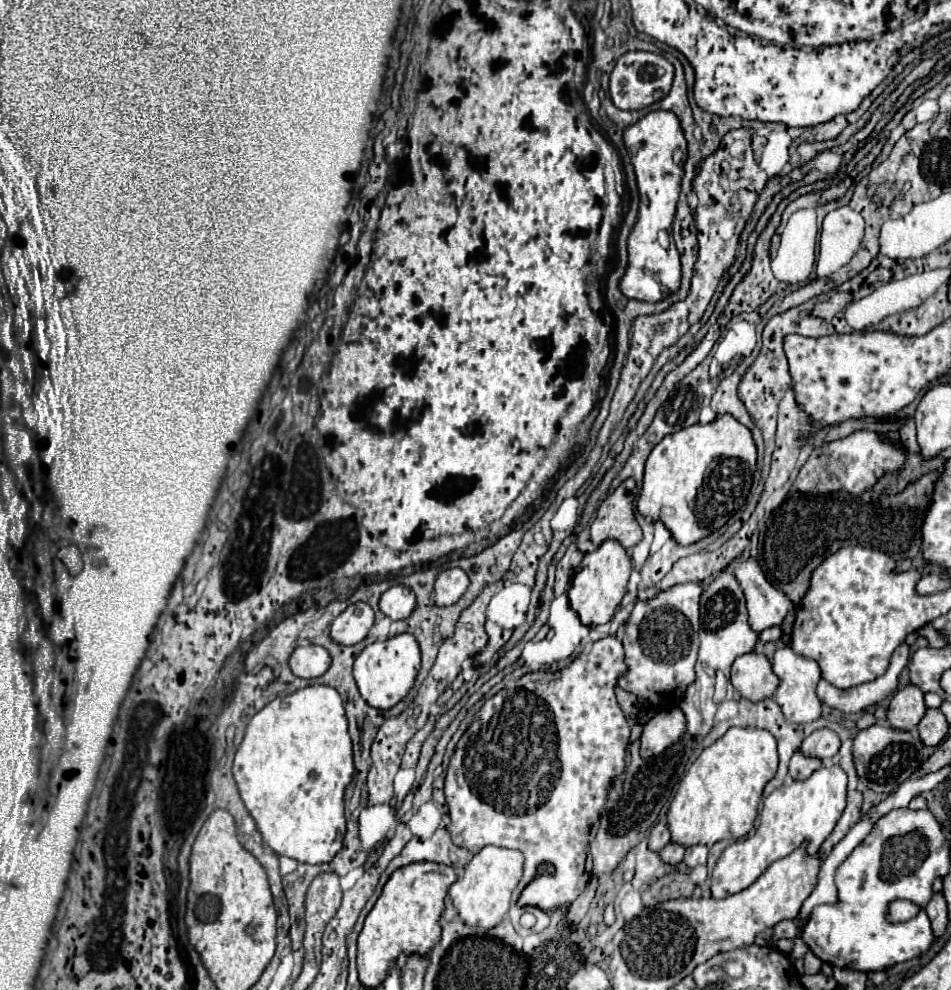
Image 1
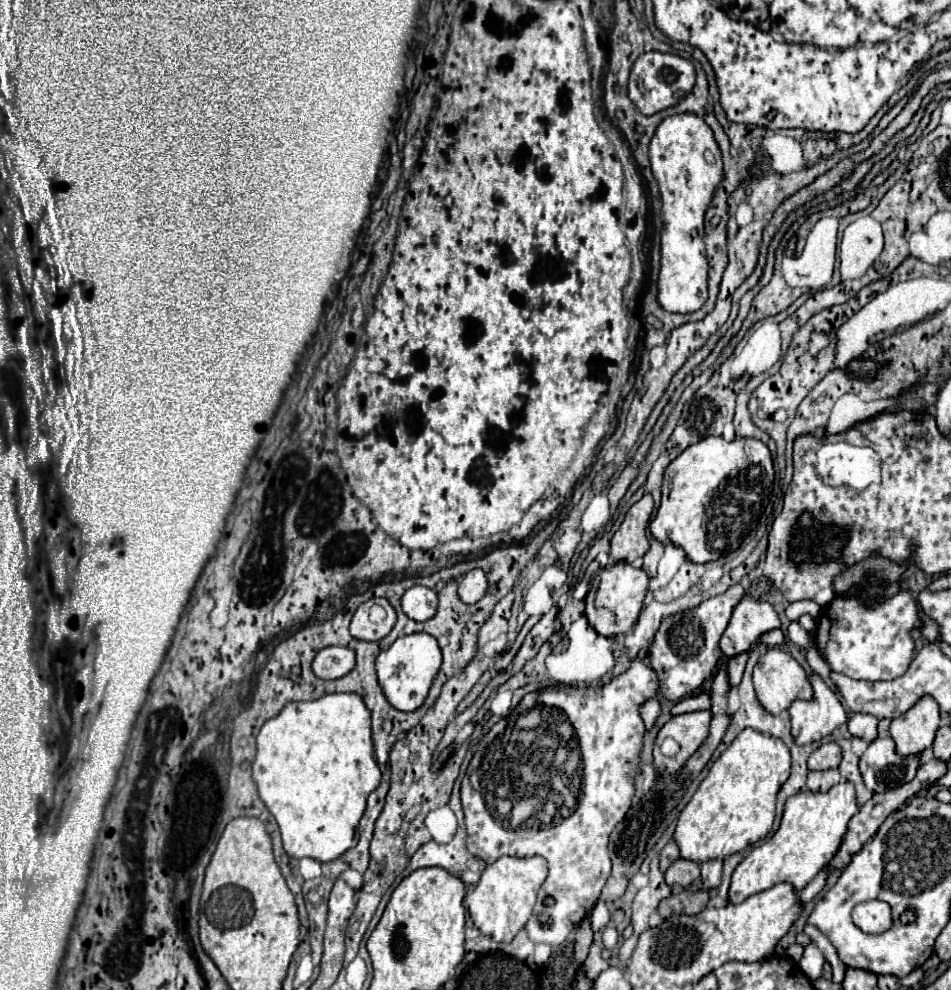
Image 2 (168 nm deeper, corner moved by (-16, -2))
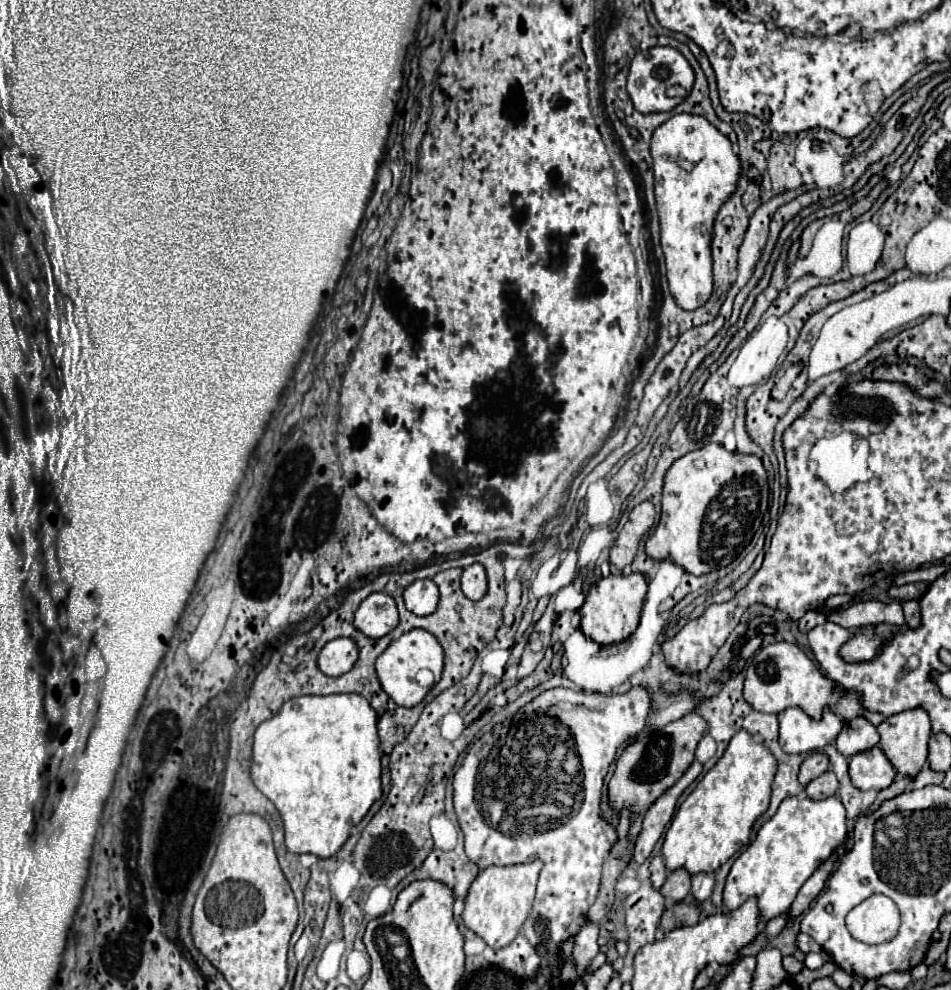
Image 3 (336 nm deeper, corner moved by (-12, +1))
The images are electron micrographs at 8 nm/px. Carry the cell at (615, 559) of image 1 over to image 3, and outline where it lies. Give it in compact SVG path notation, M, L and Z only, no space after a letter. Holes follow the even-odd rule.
M630 573L630 575L608 575L604 579L600 579L596 585L592 585L590 593L586 595L584 605L580 607L580 631L596 641L598 645L614 645L614 643L622 643L624 639L628 639L636 627L638 627L638 619L640 619L640 611L644 605L644 597L646 597L646 579L640 573Z

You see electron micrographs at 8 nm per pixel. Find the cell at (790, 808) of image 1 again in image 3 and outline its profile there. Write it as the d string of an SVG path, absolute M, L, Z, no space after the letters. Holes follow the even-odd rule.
M838 795L824 801L812 801L808 797L784 799L776 815L758 829L756 839L732 863L724 887L724 907L734 911L746 899L756 897L760 923L786 913L796 899L798 889L836 851L836 847L844 843L846 835L846 809Z

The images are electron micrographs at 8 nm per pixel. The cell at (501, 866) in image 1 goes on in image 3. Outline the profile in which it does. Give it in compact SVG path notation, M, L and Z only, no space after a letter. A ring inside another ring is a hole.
M532 861L524 865L510 865L510 867L488 867L480 871L480 875L470 885L466 895L466 907L462 913L464 925L474 931L478 937L486 941L492 949L502 949L514 941L522 923L532 911L532 901L536 893L536 883L540 875L542 863Z

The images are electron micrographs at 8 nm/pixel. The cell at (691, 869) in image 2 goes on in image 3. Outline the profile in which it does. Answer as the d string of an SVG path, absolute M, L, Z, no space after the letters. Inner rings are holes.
M678 869L678 871L672 871L666 879L666 883L662 885L660 893L674 901L674 903L680 903L686 899L686 895L690 893L690 875L686 869Z

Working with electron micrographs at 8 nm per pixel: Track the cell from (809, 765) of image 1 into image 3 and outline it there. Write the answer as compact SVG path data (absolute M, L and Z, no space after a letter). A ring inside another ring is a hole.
M832 771L822 773L820 777L816 777L812 783L808 783L806 793L810 799L824 799L824 797L832 797L838 791L838 779Z

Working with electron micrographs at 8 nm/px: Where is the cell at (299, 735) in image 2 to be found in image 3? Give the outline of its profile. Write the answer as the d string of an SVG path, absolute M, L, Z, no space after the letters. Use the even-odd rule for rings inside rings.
M304 695L284 703L278 715L264 721L254 735L252 779L254 785L276 805L286 829L290 853L312 853L322 859L336 851L350 837L350 829L360 823L370 805L382 795L380 785L380 739L376 733L376 711L358 695Z

